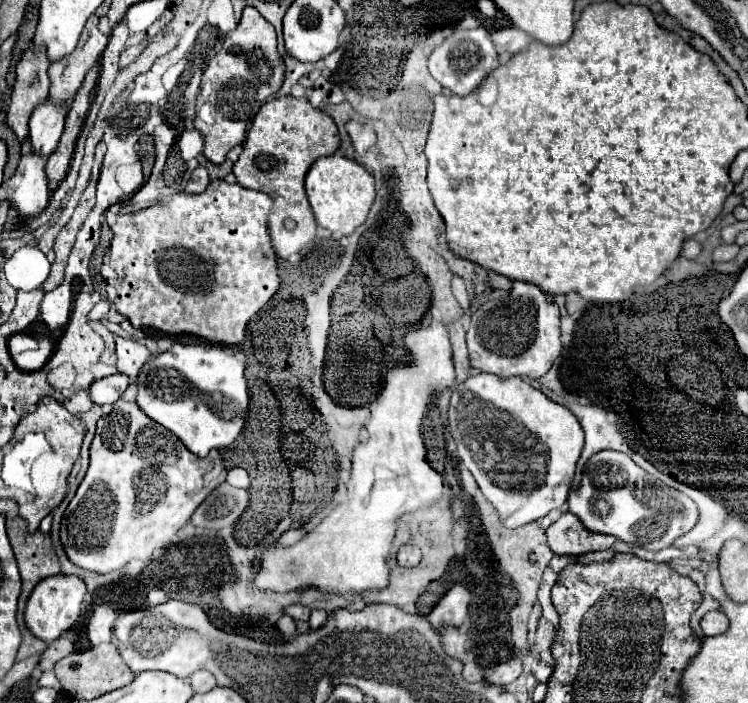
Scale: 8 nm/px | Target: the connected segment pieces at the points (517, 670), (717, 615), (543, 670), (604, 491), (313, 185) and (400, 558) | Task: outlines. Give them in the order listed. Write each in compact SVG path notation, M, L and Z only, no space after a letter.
M510 659L506 663L498 663L494 667L484 669L484 681L492 685L508 685L514 679L518 679L522 673L522 663L518 659Z
M710 611L710 613L706 613L706 615L702 617L700 627L702 627L702 633L704 633L706 637L720 635L720 633L726 631L728 619L726 619L726 615L724 615L722 611Z
M535 660L531 669L536 679L542 683L547 683L553 673L553 667L540 660Z
M600 451L584 467L580 487L568 493L568 511L574 513L588 531L614 535L626 543L654 543L664 531L650 531L650 507L646 507L646 479L652 479L626 453Z
M344 155L320 157L306 173L306 195L320 227L336 235L350 235L366 221L368 209L374 203L374 177L360 163Z
M404 545L396 553L398 567L416 567L420 563L420 549L414 545Z

